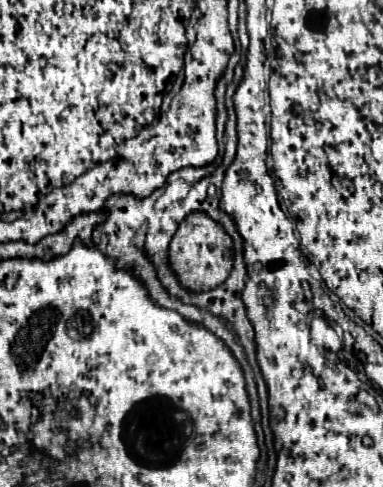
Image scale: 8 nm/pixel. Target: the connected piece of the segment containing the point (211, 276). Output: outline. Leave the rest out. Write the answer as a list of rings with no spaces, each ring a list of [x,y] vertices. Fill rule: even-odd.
[[[192,212],[180,222],[170,242],[170,266],[178,274],[182,286],[186,286],[188,290],[212,290],[214,286],[220,286],[232,272],[234,266],[232,238],[206,212]]]

